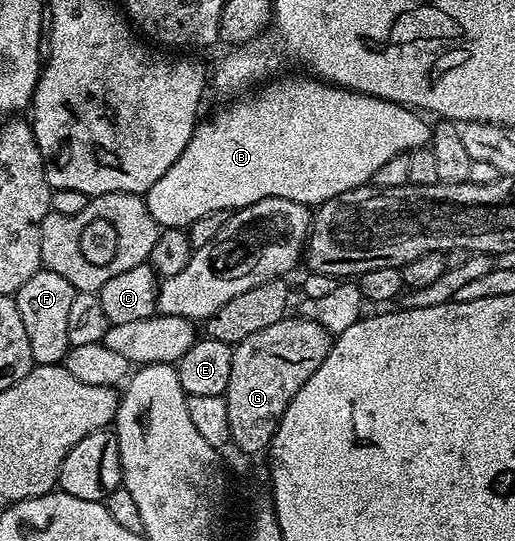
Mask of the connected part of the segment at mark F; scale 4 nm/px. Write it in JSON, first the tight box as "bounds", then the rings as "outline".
{"bounds":[16,269,75,364],"outline":[[[40,269],[24,281],[19,289],[16,302],[20,309],[20,317],[24,320],[24,333],[28,333],[28,346],[32,349],[35,364],[61,364],[70,350],[68,341],[68,313],[75,297],[75,289],[60,277],[60,273],[52,273]]]}

